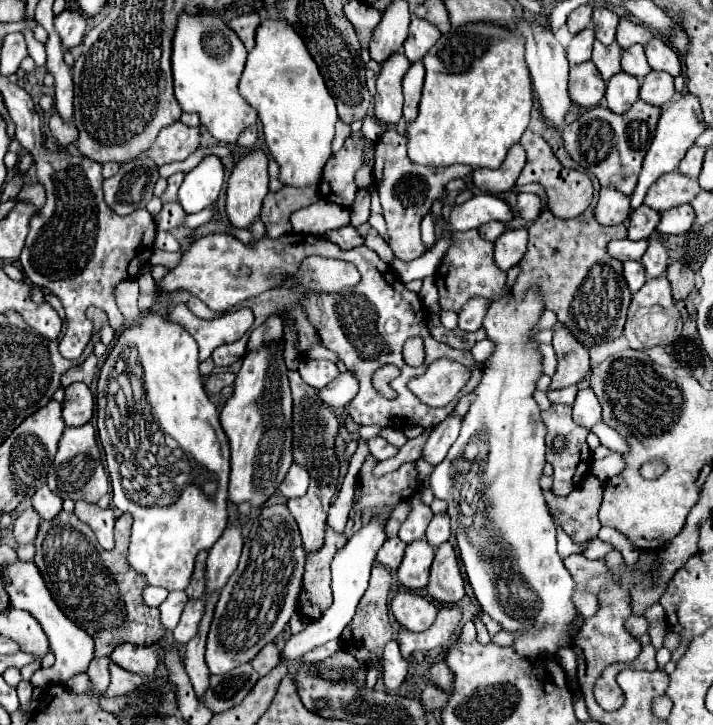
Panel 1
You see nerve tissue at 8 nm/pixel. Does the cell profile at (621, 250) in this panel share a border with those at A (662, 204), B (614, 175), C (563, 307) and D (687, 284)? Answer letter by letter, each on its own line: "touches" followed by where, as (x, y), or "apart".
A: apart
B: apart
C: touches (609, 252)
D: apart

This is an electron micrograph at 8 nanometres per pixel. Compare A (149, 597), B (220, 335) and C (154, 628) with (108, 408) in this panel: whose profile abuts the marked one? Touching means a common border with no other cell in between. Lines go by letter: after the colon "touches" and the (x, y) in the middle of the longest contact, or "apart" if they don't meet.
A: touches (159, 586)
B: touches (189, 335)
C: touches (128, 545)

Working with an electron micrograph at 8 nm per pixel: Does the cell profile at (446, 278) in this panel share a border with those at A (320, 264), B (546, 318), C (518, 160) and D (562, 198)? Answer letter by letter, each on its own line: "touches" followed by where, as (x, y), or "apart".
A: apart
B: apart
C: apart
D: apart

